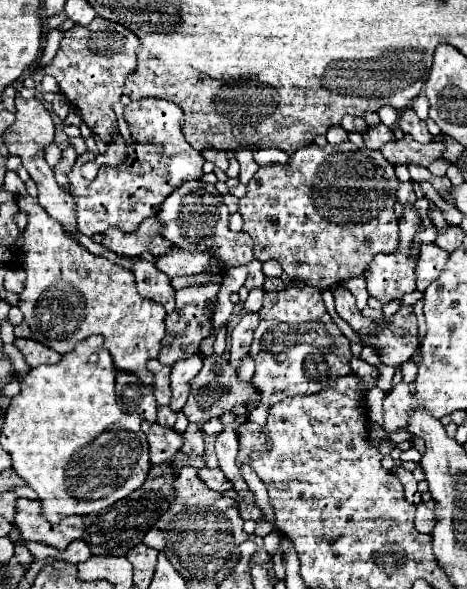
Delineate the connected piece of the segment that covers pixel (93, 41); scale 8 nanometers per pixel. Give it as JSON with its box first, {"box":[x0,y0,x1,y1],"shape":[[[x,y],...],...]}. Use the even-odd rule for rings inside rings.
{"box":[45,17,139,145],"shape":[[[95,17],[93,23],[85,27],[75,25],[73,29],[69,29],[53,61],[45,65],[45,73],[57,79],[59,89],[67,97],[67,101],[81,111],[83,121],[107,145],[113,143],[113,137],[117,133],[113,103],[121,99],[127,77],[133,73],[133,69],[137,69],[137,45],[139,41],[133,31],[115,21]]]}

